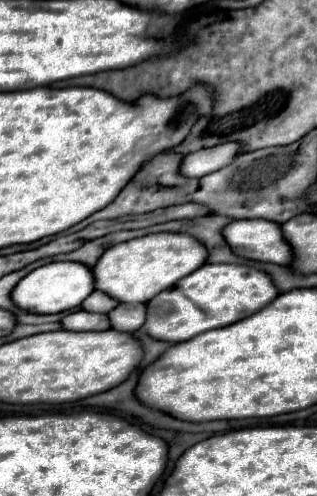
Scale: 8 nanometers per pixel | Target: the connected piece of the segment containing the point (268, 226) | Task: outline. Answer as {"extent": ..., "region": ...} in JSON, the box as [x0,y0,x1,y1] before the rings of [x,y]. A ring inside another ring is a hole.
{"extent":[222,219,290,265],"region":[[[264,219],[232,221],[222,229],[222,237],[232,253],[242,259],[286,265],[290,263],[290,249],[278,235],[278,223]]]}

